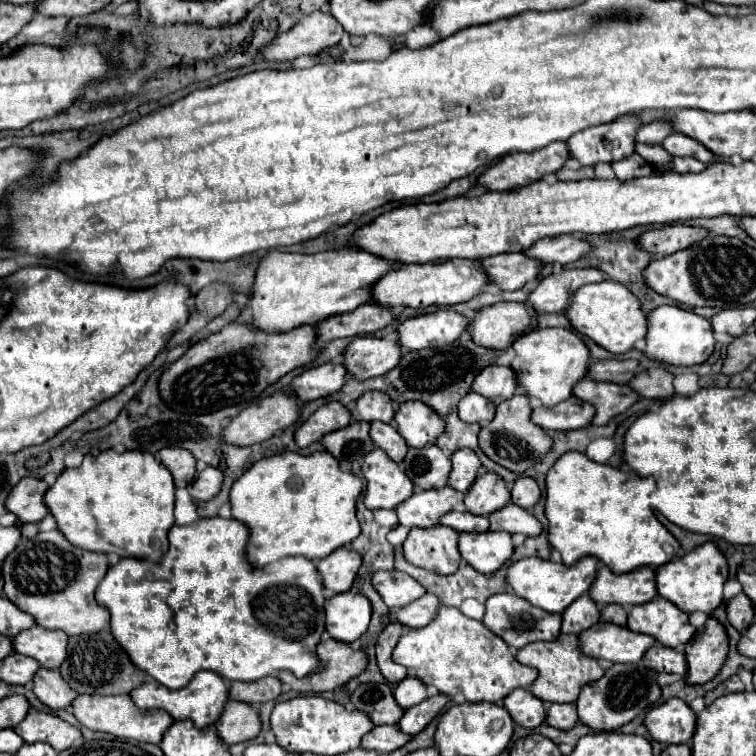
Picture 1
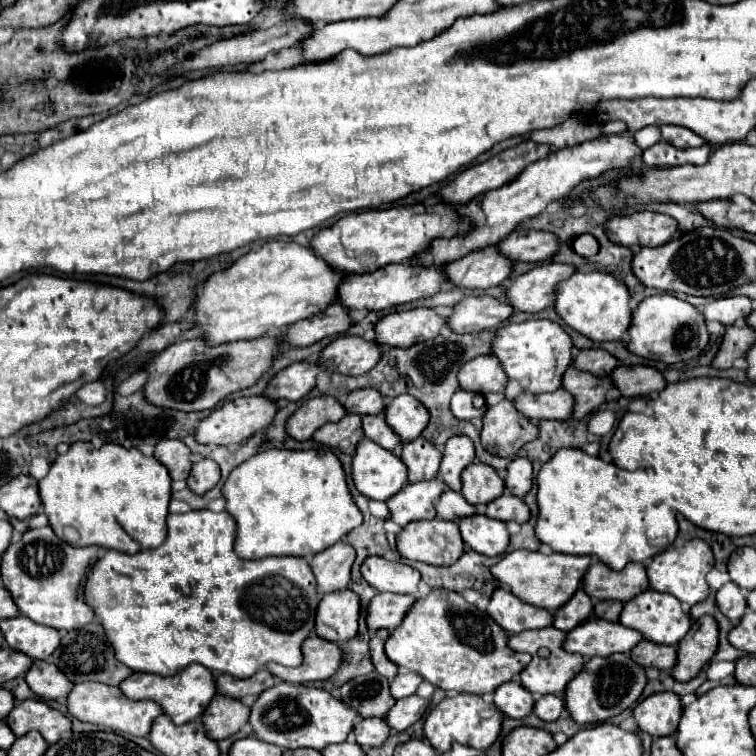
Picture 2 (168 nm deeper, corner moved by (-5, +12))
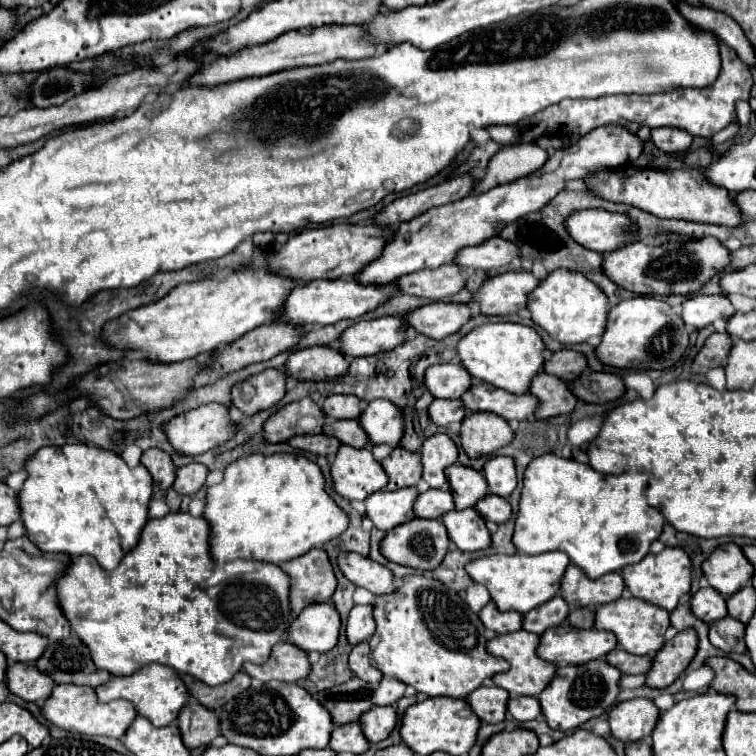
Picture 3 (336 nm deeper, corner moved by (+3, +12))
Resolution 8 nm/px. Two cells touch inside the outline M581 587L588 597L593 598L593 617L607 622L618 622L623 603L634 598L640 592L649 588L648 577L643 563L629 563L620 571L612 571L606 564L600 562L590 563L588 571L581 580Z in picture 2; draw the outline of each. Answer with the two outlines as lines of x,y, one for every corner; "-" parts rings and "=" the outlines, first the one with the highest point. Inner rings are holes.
590,563
581,580
581,587
593,600
617,600
626,603
649,588
643,563
629,563
620,571
612,571
606,564
=
594,600
593,604
593,617
607,622
618,622
623,603
617,600

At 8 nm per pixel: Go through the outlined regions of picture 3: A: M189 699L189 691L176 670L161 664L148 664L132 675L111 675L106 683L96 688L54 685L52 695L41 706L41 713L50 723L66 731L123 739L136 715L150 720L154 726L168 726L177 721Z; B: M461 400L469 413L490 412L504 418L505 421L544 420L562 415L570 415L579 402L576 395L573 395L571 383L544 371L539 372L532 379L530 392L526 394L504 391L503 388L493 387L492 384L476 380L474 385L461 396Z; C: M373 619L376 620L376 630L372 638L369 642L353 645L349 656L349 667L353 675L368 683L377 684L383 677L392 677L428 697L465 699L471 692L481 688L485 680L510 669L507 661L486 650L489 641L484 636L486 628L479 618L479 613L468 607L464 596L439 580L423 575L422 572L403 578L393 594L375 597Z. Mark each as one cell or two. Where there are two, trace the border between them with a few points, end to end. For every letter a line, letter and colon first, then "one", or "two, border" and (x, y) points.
A: two, border (95, 688), (96, 697), (100, 701), (107, 702), (118, 698), (126, 699), (138, 714)
B: two, border (530, 393), (538, 400), (534, 408), (535, 418)
C: two, border (369, 642), (369, 662), (377, 667), (383, 676)

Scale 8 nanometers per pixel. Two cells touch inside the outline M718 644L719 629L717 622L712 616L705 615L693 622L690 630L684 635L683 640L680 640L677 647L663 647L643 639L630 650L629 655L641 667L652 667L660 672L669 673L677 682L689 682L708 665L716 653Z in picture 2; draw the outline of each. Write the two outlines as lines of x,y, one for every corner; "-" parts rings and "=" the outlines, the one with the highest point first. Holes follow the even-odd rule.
709,615
698,618
677,645
677,659
670,676
677,682
689,682
708,665
718,644
716,620
=
643,639
630,650
629,655
641,667
652,667
660,672
669,673
677,659
677,647
663,647

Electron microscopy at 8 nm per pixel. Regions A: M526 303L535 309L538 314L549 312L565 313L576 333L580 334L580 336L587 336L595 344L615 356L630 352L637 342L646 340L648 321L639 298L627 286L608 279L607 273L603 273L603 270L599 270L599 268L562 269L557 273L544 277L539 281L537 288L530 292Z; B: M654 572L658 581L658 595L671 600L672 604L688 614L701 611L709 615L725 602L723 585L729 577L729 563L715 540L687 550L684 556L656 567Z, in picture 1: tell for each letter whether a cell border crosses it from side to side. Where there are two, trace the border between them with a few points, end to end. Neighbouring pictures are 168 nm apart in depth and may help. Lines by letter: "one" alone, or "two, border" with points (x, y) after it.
A: two, border (607, 279), (585, 283), (571, 297), (564, 312)
B: one

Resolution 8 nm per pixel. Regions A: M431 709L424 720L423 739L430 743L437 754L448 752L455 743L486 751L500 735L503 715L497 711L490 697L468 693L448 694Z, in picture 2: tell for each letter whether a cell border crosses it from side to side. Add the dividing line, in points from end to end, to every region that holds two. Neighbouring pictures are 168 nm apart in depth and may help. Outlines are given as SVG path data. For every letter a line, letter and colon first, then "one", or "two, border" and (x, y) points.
A: one

